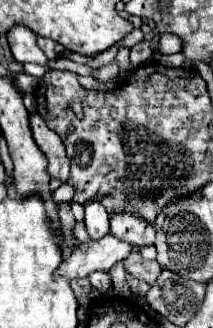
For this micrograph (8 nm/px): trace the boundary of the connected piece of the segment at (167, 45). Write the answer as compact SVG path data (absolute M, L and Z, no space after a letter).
M163 34L163 36L159 38L159 48L157 48L159 54L175 54L175 52L179 52L179 50L181 50L181 40L179 40L177 36L173 36L173 34Z

